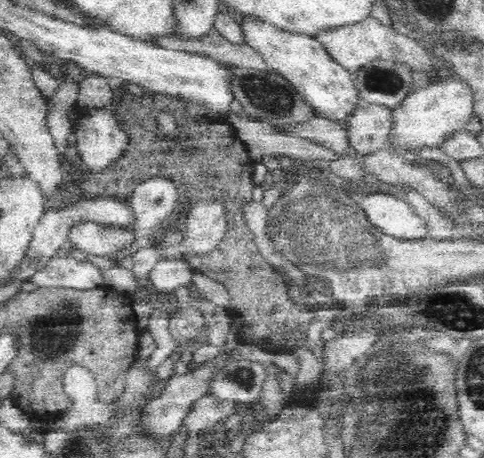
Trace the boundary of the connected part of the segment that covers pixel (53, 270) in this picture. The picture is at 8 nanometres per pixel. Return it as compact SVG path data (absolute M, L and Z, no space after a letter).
M57 255L28 281L36 283L41 288L63 286L84 290L103 286L102 271L92 262L75 261L68 256Z

